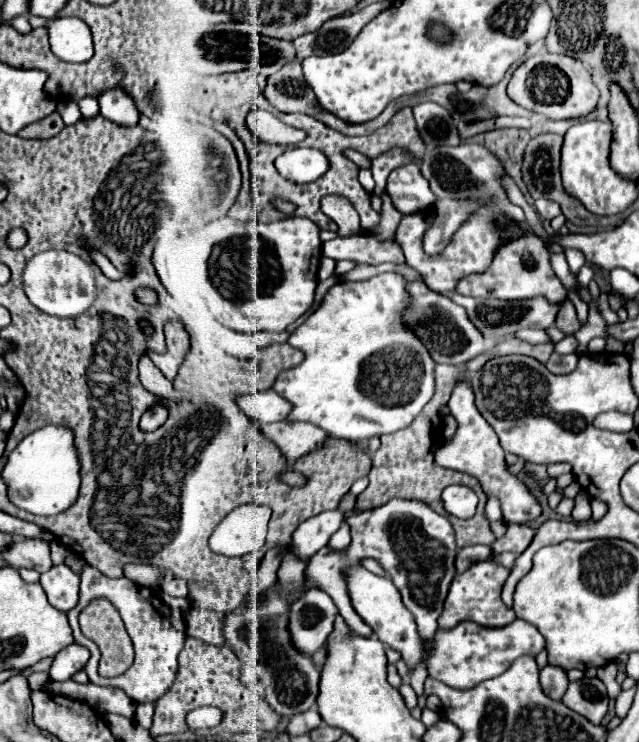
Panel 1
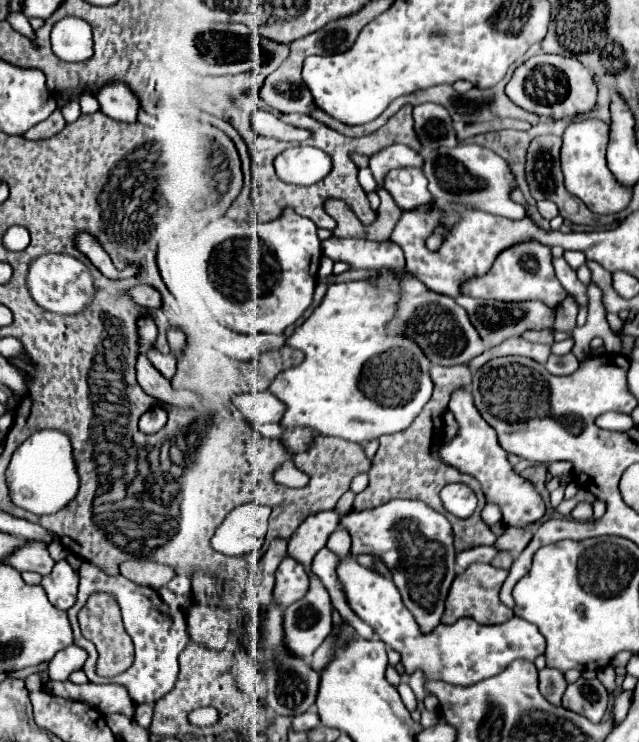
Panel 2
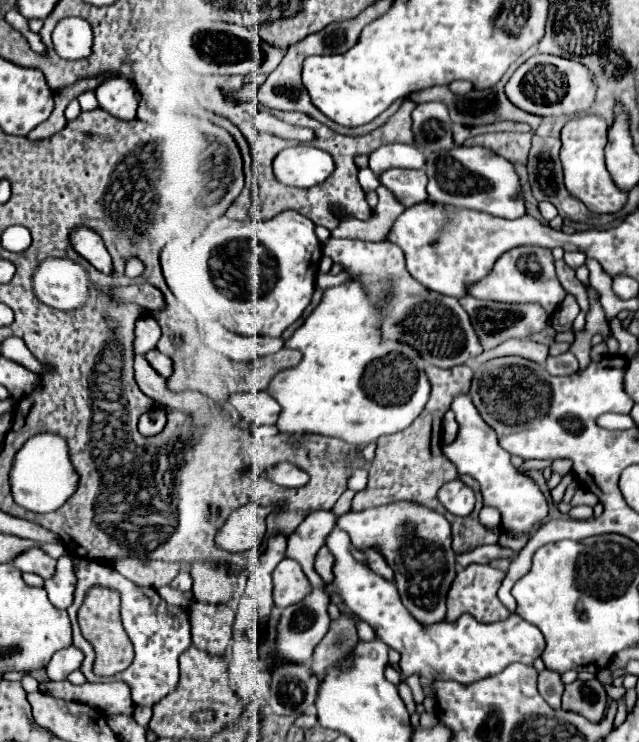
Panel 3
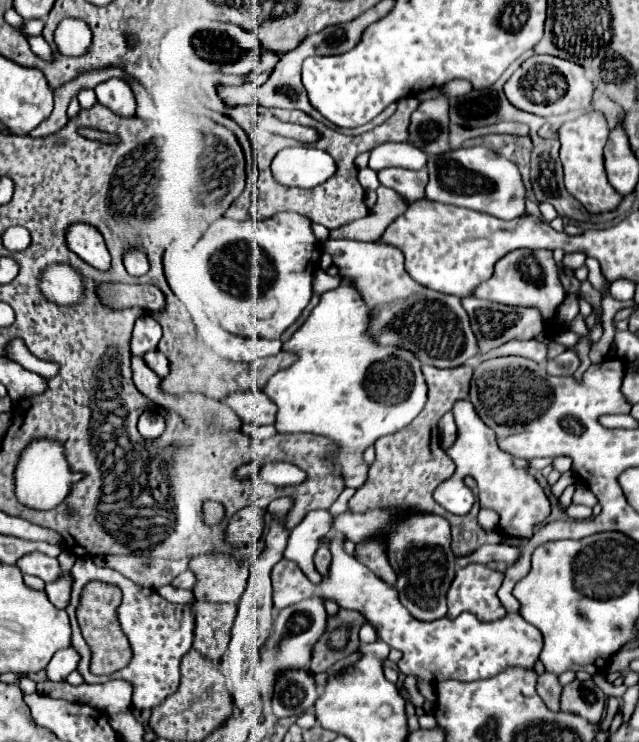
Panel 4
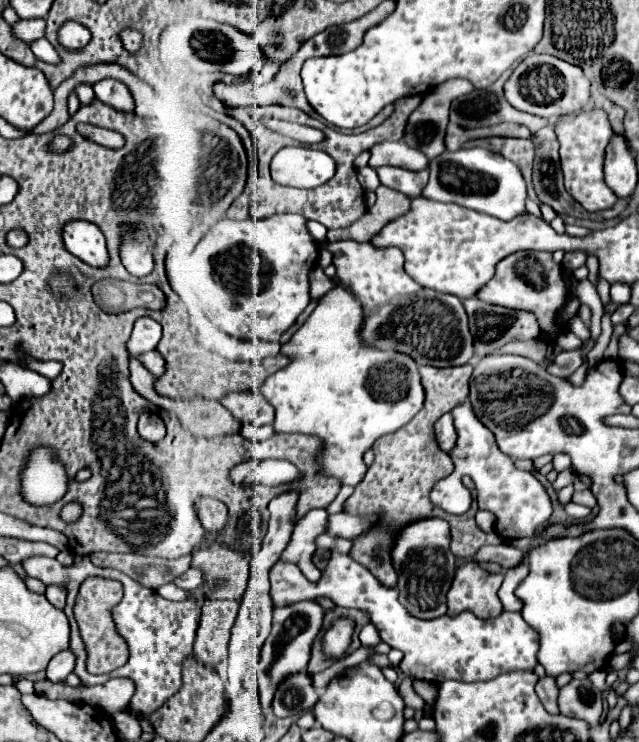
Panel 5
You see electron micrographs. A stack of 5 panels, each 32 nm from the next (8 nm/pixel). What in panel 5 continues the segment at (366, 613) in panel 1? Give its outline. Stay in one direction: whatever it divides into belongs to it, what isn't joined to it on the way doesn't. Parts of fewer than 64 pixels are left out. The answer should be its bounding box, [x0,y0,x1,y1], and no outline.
[272,550,538,682]

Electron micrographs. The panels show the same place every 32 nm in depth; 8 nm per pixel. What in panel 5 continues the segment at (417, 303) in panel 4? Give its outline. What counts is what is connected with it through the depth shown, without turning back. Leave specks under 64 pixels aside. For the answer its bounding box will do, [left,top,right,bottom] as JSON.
[326,240,474,368]

